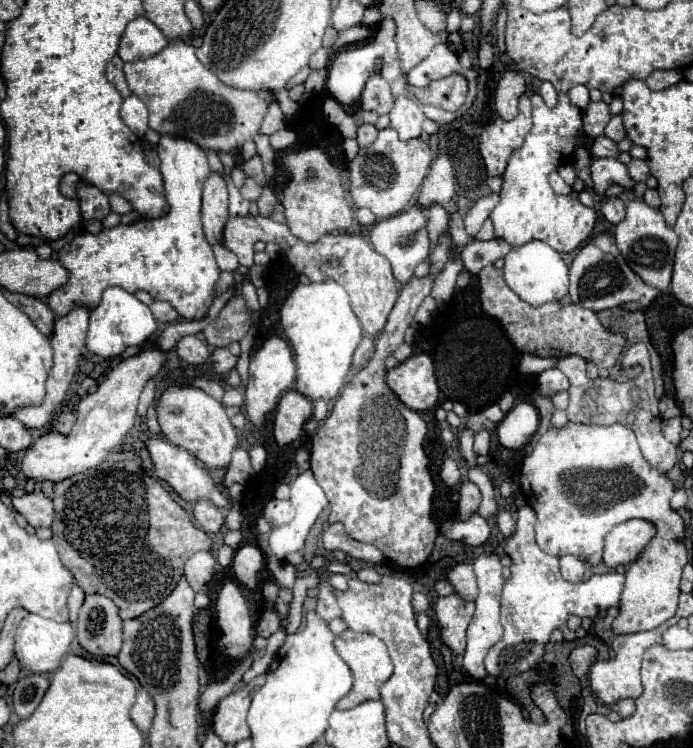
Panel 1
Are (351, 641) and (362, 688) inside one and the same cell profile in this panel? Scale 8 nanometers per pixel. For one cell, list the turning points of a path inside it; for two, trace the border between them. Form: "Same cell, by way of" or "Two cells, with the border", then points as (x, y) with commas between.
Same cell, by way of (357, 665)

